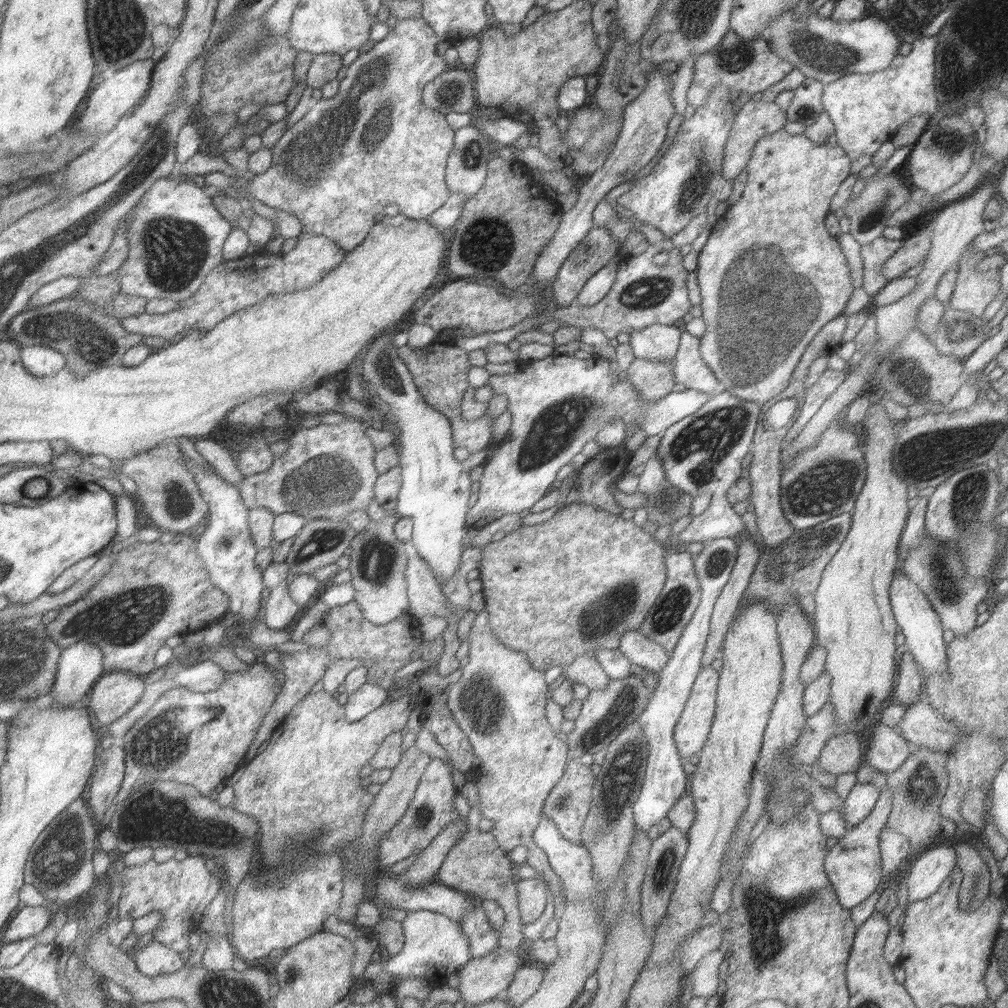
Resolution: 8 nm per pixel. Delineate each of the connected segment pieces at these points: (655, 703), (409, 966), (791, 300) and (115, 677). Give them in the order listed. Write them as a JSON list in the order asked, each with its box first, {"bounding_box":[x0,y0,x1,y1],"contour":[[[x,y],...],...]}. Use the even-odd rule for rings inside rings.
[{"bounding_box":[635,538,739,834],"contour":[[[717,538],[717,540],[707,542],[703,546],[703,550],[693,556],[695,576],[699,578],[699,584],[701,584],[701,604],[693,616],[693,620],[687,624],[677,648],[671,652],[671,660],[657,674],[655,694],[653,694],[647,710],[639,718],[647,736],[651,738],[651,762],[647,766],[647,780],[645,780],[643,792],[635,804],[637,832],[641,830],[641,832],[649,834],[649,830],[657,822],[661,822],[661,818],[665,820],[665,816],[671,812],[671,808],[675,808],[675,802],[681,798],[681,794],[685,794],[685,774],[683,774],[685,770],[681,770],[679,750],[677,750],[677,744],[673,738],[675,724],[679,722],[679,716],[685,710],[685,704],[691,696],[691,688],[697,680],[697,674],[703,668],[701,660],[703,660],[703,652],[705,652],[705,644],[707,644],[707,636],[709,636],[709,628],[711,628],[711,614],[713,614],[719,594],[723,592],[725,584],[731,578],[731,570],[737,560],[737,548],[739,548],[737,538]]]},{"bounding_box":[365,910,475,986],"contour":[[[425,910],[411,912],[409,918],[403,922],[403,934],[405,934],[405,946],[397,956],[393,956],[383,964],[371,962],[367,966],[365,978],[369,982],[373,982],[383,972],[389,972],[395,978],[415,976],[431,984],[443,986],[451,980],[451,976],[461,976],[475,958],[471,948],[471,936],[465,932],[465,928],[439,912],[425,912]]]},{"bounding_box":[697,130,853,404],"contour":[[[779,130],[775,134],[763,136],[751,154],[751,160],[747,164],[747,182],[745,182],[745,190],[741,194],[741,198],[727,206],[725,214],[721,218],[717,218],[711,236],[707,240],[707,244],[703,246],[703,250],[697,256],[697,286],[699,286],[699,294],[701,294],[701,320],[705,322],[705,334],[701,336],[701,346],[699,346],[699,354],[703,354],[703,362],[707,362],[707,368],[711,370],[711,374],[715,374],[715,378],[723,384],[725,392],[731,392],[733,396],[741,398],[741,400],[749,400],[749,402],[757,402],[757,404],[765,404],[767,400],[771,400],[773,396],[777,396],[781,390],[785,390],[785,386],[789,384],[791,372],[795,370],[795,366],[799,364],[805,348],[811,344],[811,340],[815,338],[815,334],[833,318],[843,316],[843,310],[853,294],[851,282],[849,282],[849,264],[845,260],[845,254],[841,252],[839,240],[829,236],[829,232],[825,230],[825,216],[831,212],[831,200],[835,196],[835,192],[839,190],[841,182],[849,176],[849,168],[851,168],[851,160],[847,158],[845,150],[841,146],[829,146],[829,144],[815,144],[809,138],[805,138],[803,134],[789,134],[785,130]]]},{"bounding_box":[89,672,145,728],"contour":[[[127,672],[105,674],[91,692],[89,710],[103,728],[123,718],[145,694],[145,678]]]}]

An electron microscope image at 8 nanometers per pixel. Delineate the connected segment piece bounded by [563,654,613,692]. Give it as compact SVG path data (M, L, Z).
M585 654L583 658L579 658L575 664L563 668L567 682L581 682L585 684L591 692L593 690L605 690L611 684L611 676L607 674L607 670L603 668L601 660L595 658L593 654Z

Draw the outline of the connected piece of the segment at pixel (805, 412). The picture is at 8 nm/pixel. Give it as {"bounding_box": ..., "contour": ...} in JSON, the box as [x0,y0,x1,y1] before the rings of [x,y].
{"bounding_box":[783,370,849,444],"contour":[[[825,370],[819,380],[807,390],[805,394],[805,400],[803,400],[803,406],[801,406],[801,412],[797,414],[793,426],[787,430],[787,436],[783,438],[783,444],[787,444],[789,440],[793,440],[801,430],[803,426],[817,414],[817,410],[823,406],[823,402],[833,394],[833,390],[849,376],[849,370],[845,372],[833,372],[833,370]]]}

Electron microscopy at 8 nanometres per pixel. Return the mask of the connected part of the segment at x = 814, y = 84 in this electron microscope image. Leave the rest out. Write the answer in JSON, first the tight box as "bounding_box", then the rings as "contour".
{"bounding_box":[785,78,825,128],"contour":[[[805,78],[793,92],[793,100],[791,106],[785,110],[787,122],[797,122],[803,124],[805,128],[815,124],[817,116],[823,112],[823,88],[825,84],[821,84],[815,78]]]}

